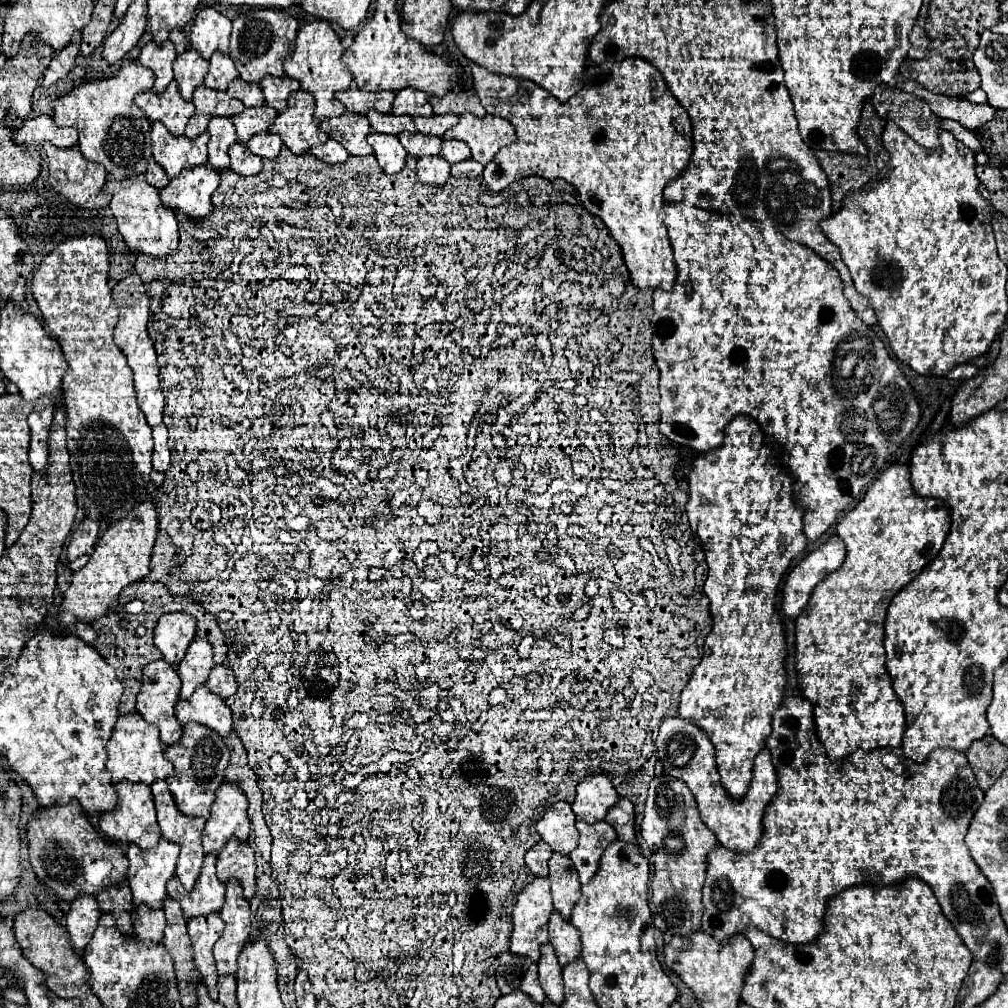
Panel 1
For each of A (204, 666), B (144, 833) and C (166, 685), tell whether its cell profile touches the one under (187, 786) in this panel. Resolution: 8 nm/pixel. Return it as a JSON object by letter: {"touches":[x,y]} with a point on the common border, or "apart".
{"A":"apart","B":"apart","C":{"touches":[178,740]}}

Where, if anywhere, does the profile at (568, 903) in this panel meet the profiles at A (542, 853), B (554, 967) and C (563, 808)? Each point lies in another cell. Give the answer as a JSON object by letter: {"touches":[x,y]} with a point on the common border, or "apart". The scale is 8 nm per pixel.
{"A":{"touches":[548,863]},"B":"apart","C":{"touches":[561,853]}}

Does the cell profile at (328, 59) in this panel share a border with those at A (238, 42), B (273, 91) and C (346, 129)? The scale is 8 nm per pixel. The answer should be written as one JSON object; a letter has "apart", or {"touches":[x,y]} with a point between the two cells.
{"A":{"touches":[296,38]},"B":{"touches":[294,78]},"C":{"touches":[333,117]}}

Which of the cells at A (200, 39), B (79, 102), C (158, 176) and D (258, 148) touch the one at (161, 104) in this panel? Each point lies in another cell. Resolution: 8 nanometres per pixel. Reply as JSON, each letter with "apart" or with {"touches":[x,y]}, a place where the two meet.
{"A":"apart","B":{"touches":[139,106]},"C":"apart","D":"apart"}

